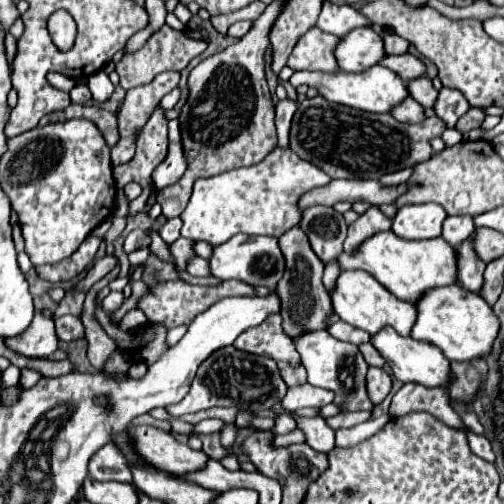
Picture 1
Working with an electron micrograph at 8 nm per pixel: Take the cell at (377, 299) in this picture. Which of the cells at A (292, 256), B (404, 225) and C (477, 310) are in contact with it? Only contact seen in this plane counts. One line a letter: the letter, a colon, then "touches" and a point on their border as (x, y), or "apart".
A: touches (330, 301)
B: apart
C: touches (415, 319)

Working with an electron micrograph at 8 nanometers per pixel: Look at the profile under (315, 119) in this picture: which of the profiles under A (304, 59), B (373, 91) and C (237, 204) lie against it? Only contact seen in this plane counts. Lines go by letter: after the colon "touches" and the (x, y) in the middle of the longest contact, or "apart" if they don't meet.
A: apart
B: touches (352, 107)
C: touches (310, 162)

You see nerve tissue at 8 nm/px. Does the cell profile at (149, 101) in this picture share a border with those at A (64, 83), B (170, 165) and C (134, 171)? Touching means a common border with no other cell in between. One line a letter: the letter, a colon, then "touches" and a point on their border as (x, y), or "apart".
A: apart
B: apart
C: touches (136, 140)

